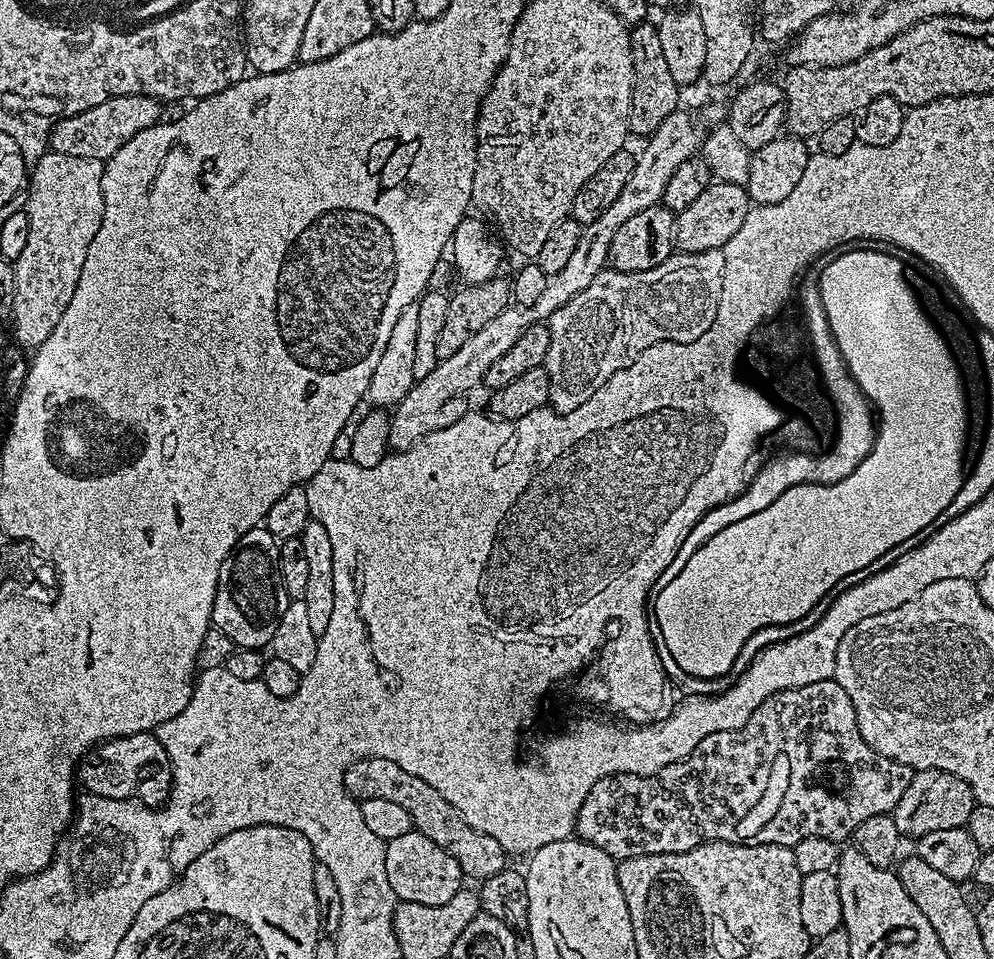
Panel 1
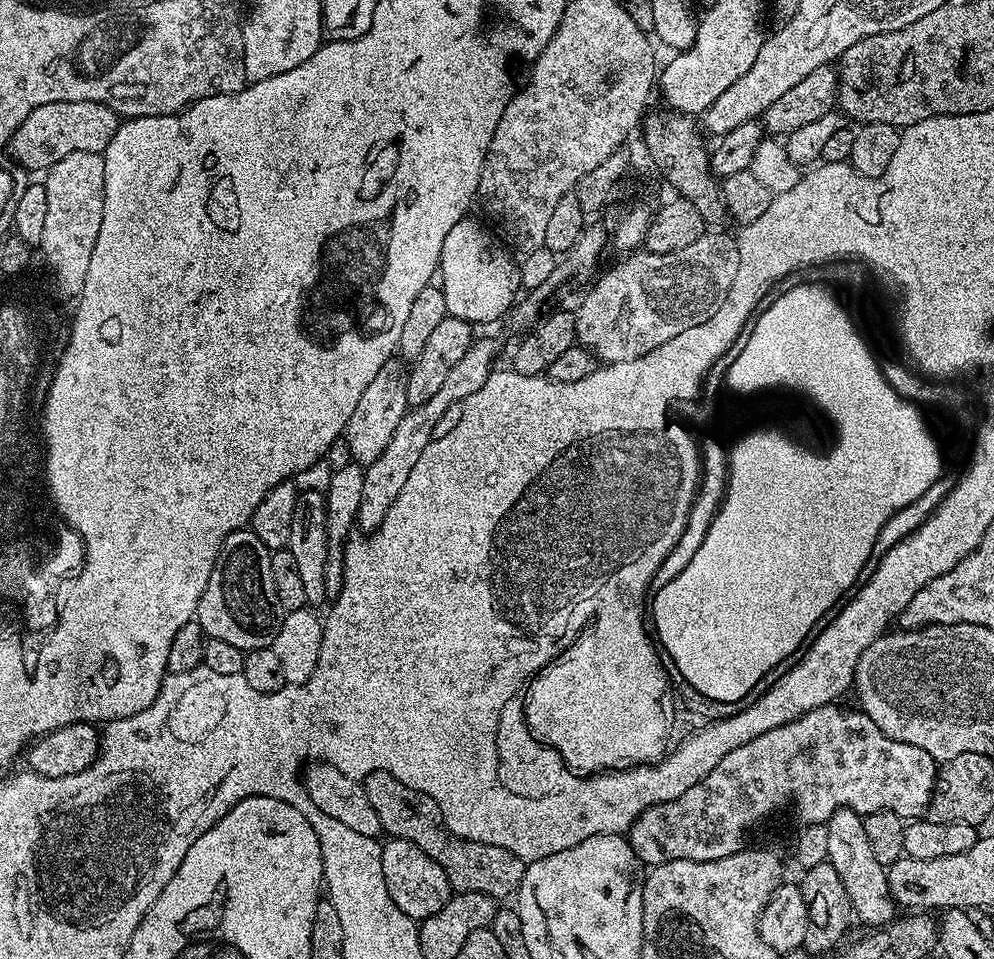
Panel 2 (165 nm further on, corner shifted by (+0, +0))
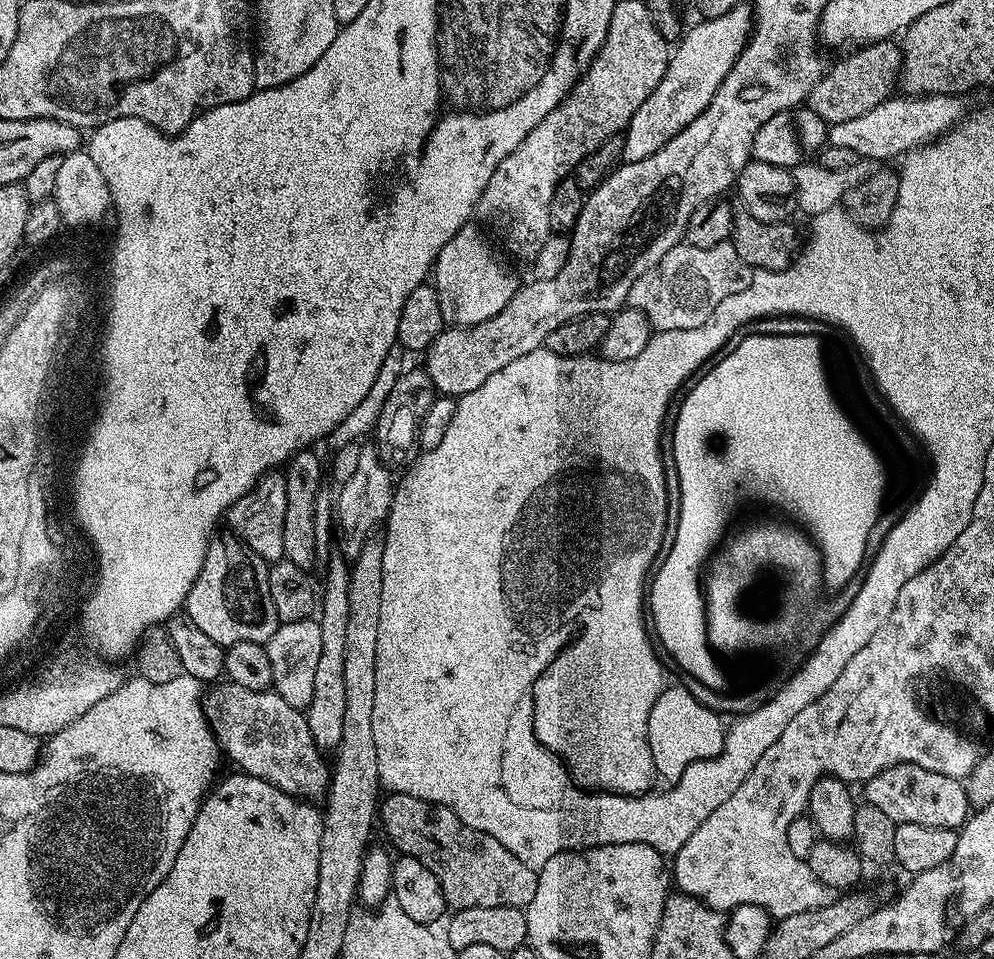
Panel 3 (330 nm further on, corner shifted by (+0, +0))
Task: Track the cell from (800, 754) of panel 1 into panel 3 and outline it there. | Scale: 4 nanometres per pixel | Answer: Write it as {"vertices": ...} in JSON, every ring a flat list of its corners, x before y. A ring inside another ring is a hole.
{"vertices":[[894,764,869,778,863,788,867,803,878,806,897,824,918,822,959,829,970,815,968,795,961,781,917,764]]}

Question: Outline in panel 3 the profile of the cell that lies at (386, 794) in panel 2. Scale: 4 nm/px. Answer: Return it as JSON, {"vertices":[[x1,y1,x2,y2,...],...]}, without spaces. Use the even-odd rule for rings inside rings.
{"vertices":[[388,792,378,804,378,824,379,827,380,824,384,827,384,832,388,835,387,843,393,849,396,847,400,856,418,858,418,862,422,862,426,870,430,870,430,874,438,878,438,886,442,886,444,902,449,909,474,906,526,908,534,898,539,876,537,869,526,865,514,854,510,854,510,850,506,850,506,846,498,842,498,838,490,838,490,834,466,826,466,822,462,822,458,814,454,814,449,808,410,794]]}

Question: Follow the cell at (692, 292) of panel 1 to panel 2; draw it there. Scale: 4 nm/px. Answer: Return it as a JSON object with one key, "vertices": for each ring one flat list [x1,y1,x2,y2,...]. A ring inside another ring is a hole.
{"vertices":[[712,230,707,234,698,238,698,242,690,242,690,246,686,246,682,250,674,250,670,254,654,254,647,250,636,250,631,254,625,255,614,268,610,269,592,289,584,296,580,308,575,309,576,313,576,339,579,347,588,348,597,361,604,364,617,364,618,362,630,362,639,356,650,354,650,350,654,350,658,346,662,346,662,342,670,342,670,338,682,334,684,330,690,330,691,327,700,326,702,322,706,322,708,318,714,315,716,308,726,298,726,294,730,290,730,286,734,282,734,274,738,274,738,246,733,237,723,236,725,233,720,230]]}

